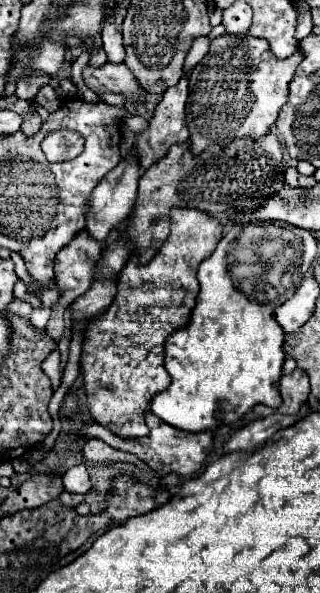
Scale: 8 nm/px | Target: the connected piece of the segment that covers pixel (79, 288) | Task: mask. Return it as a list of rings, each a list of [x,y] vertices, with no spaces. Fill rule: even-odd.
[[[76,235],[74,237],[74,241],[70,241],[60,253],[58,253],[58,257],[56,257],[56,267],[54,267],[54,271],[56,271],[56,275],[54,275],[54,279],[56,279],[56,287],[58,287],[58,291],[60,291],[60,299],[58,299],[58,303],[56,303],[56,307],[52,309],[52,315],[50,315],[50,319],[48,319],[48,325],[46,325],[46,331],[48,331],[48,335],[54,339],[54,341],[58,341],[60,337],[62,337],[62,333],[64,333],[64,309],[72,303],[72,301],[76,301],[80,295],[84,295],[88,289],[90,289],[90,285],[92,285],[92,273],[94,273],[94,263],[96,263],[96,259],[100,257],[100,249],[102,249],[102,245],[98,243],[98,241],[84,241],[84,237],[80,237],[80,235]]]

